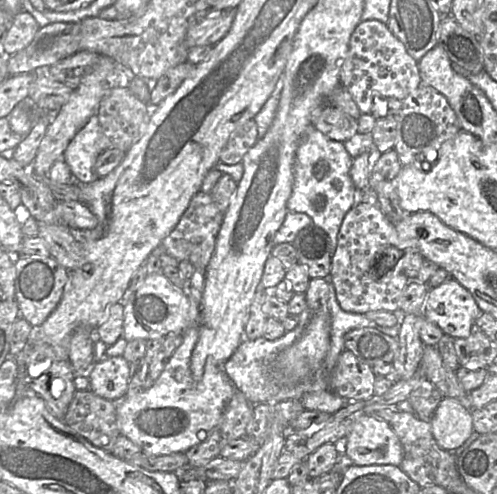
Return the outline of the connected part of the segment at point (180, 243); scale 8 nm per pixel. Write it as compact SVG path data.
M197 192L191 199L187 209L170 234L163 239L166 254L181 262L189 261L195 268L206 269L216 246L224 213L217 207L210 193Z

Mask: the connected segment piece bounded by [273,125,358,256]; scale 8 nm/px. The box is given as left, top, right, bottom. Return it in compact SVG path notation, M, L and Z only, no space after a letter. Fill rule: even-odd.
M313 125L306 129L295 155L292 193L287 201L288 212L274 236L274 245L292 243L299 231L313 222L327 233L330 253L333 256L342 221L346 213L358 202L358 190L350 176L352 161L353 158L342 142L328 138ZM317 195L326 199L322 210L317 210L313 205L313 198Z

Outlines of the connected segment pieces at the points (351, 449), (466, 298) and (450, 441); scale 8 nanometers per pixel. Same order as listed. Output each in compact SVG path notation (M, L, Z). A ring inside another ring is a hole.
M363 415L356 420L341 447L338 446L338 452L340 455L347 455L350 463L358 466L383 464L400 466L403 459L402 444L390 423L369 415Z
M454 278L431 288L423 307L423 316L454 339L467 338L481 313L472 294Z
M443 397L430 424L437 444L447 451L459 448L474 431L471 411L455 398Z

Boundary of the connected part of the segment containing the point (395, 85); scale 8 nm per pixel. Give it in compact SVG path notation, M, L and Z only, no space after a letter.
M366 20L357 25L350 37L347 56L341 65L340 84L348 90L362 114L373 115L375 98L396 98L402 101L421 82L418 62L407 53L387 24L379 20Z

